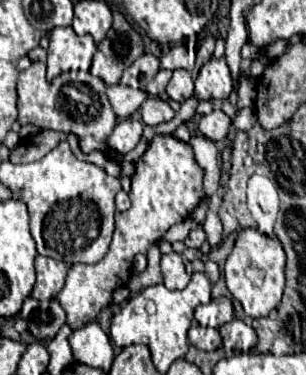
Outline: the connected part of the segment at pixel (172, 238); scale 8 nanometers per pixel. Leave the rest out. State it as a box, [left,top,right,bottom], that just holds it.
[155,217,199,245]

